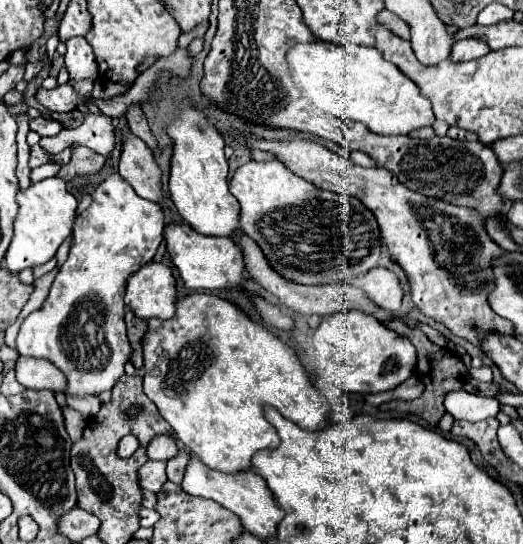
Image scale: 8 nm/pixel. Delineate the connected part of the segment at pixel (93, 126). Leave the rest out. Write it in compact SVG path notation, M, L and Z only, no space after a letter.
M87 114L85 122L73 130L61 130L57 136L53 138L41 138L41 146L49 152L49 154L59 154L65 148L69 148L71 144L81 144L87 146L91 150L95 150L97 154L109 156L117 144L117 126L115 120L105 116L105 114Z

